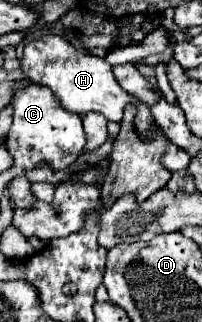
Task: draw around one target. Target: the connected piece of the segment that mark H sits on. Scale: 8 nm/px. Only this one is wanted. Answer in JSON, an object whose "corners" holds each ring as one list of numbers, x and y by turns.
{"corners":[[47,34,47,36,41,36,37,40,31,40,23,50,21,70,31,82,51,88,53,96,61,102,61,106,69,112,75,112,75,114,101,112,107,120,121,120,125,104,135,102,135,104,139,104,139,112,135,116,135,128,139,130,139,134,147,136,147,138,153,134,155,122,151,118,149,106,139,102,131,94,127,94,117,84,117,80,111,72,111,64,107,64,101,56,93,56,85,50,75,50,67,42,67,38,63,38,63,36]]}

